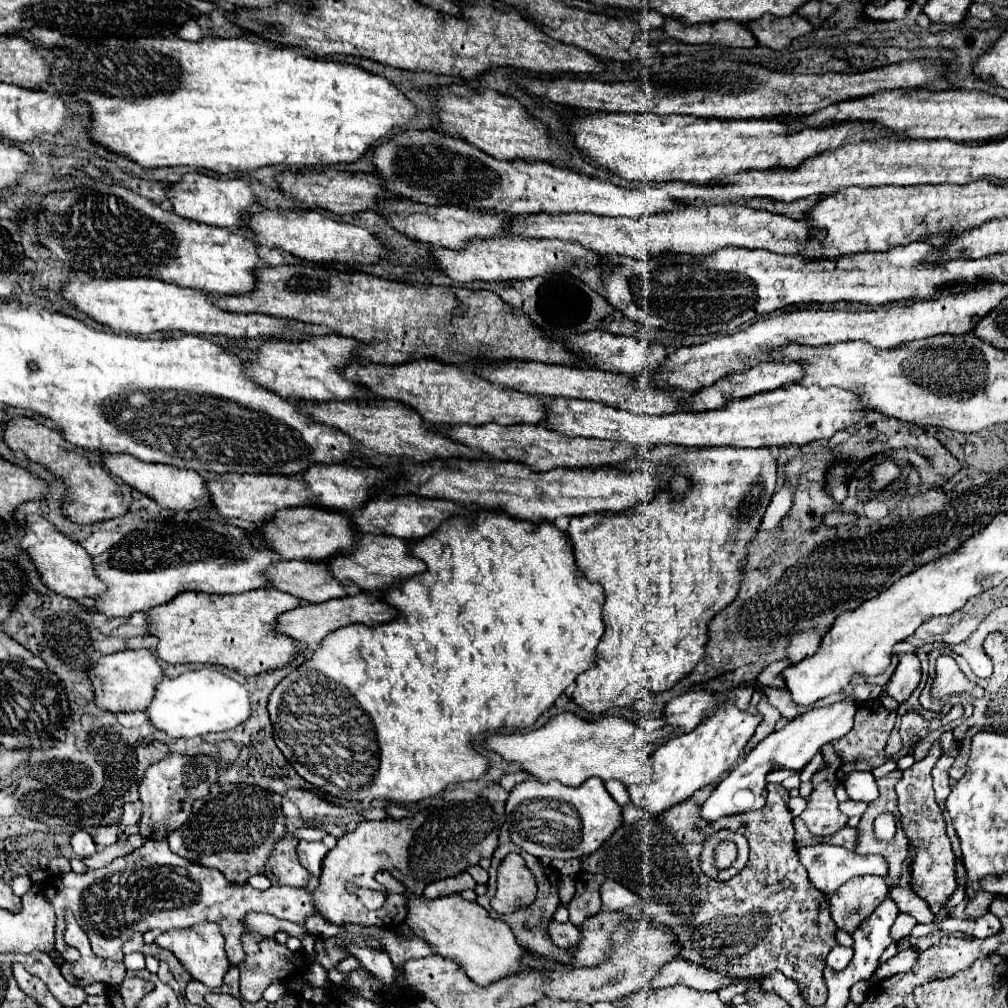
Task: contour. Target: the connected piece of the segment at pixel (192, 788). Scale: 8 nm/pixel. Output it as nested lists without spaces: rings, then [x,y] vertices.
[[[169,753],[163,761],[151,765],[139,783],[143,815],[139,823],[139,833],[147,839],[167,839],[179,825],[191,815],[191,805],[209,793],[209,787],[217,781],[217,767],[211,757],[185,757],[179,753]]]

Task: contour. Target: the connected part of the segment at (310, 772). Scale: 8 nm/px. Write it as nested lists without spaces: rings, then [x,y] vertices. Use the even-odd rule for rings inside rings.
[[[481,511],[475,525],[469,525],[461,517],[445,521],[431,537],[415,541],[411,547],[415,557],[427,563],[427,571],[419,577],[411,577],[389,589],[387,601],[399,609],[399,617],[391,623],[377,627],[367,625],[347,625],[325,637],[321,647],[297,669],[293,669],[271,693],[269,715],[273,723],[273,737],[285,759],[301,775],[311,779],[311,785],[329,793],[331,797],[345,801],[393,801],[393,803],[417,803],[435,797],[449,785],[459,781],[475,781],[489,771],[489,759],[473,749],[473,739],[479,733],[501,729],[501,727],[531,727],[553,703],[565,693],[569,685],[575,683],[579,673],[595,667],[597,645],[603,637],[603,589],[597,583],[583,581],[577,571],[571,543],[563,533],[551,523],[531,523],[505,515],[503,511]]]

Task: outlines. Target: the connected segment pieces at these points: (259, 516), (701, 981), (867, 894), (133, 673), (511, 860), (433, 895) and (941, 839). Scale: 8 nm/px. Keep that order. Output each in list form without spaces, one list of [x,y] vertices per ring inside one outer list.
[[[223,473],[213,475],[207,481],[215,509],[225,519],[241,519],[247,523],[267,523],[277,511],[285,507],[305,507],[311,505],[311,493],[301,477],[283,475],[237,475]]]
[[[675,957],[657,973],[657,977],[647,987],[663,989],[671,985],[685,985],[697,991],[717,991],[729,983],[735,983],[735,981],[731,977],[723,977],[721,973],[707,971],[699,965],[691,965],[689,961]]]
[[[855,877],[829,895],[831,917],[839,929],[853,933],[857,925],[887,897],[887,893],[889,887],[881,877]]]
[[[127,649],[127,651],[119,651],[113,655],[105,655],[97,661],[97,665],[89,671],[89,677],[93,681],[93,689],[95,689],[95,703],[101,709],[119,713],[119,711],[145,711],[147,705],[151,705],[151,697],[155,695],[155,685],[161,681],[163,677],[163,669],[157,663],[157,657],[147,651],[147,649]]]
[[[511,853],[499,865],[497,891],[491,899],[491,907],[501,913],[511,913],[519,905],[529,905],[535,895],[535,877],[525,867],[523,857]]]
[[[459,873],[455,877],[443,879],[443,881],[435,881],[431,885],[425,887],[423,895],[427,899],[437,899],[437,897],[445,897],[445,895],[453,895],[453,893],[461,893],[465,889],[475,889],[475,881],[469,873]]]
[[[937,741],[923,761],[919,761],[913,767],[903,771],[903,777],[895,787],[897,795],[899,795],[899,811],[901,811],[901,823],[903,823],[905,835],[917,847],[917,853],[915,853],[915,859],[911,865],[911,889],[921,899],[927,901],[927,905],[933,913],[941,911],[943,903],[957,887],[957,883],[955,883],[955,855],[951,849],[951,841],[945,833],[943,813],[941,813],[939,805],[935,803],[933,787],[931,787],[931,769],[933,769],[935,761],[939,759],[939,755],[941,755],[941,749],[939,749],[939,741]]]

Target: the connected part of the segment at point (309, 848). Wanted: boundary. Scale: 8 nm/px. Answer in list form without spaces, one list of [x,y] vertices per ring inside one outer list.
[[[299,841],[299,861],[305,869],[309,869],[315,877],[321,875],[321,861],[327,855],[327,845],[325,843],[309,843],[309,841]]]

